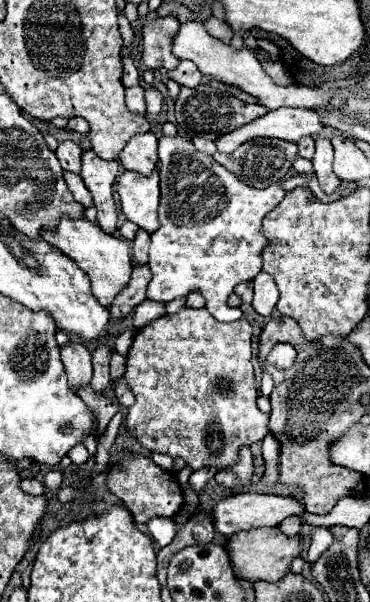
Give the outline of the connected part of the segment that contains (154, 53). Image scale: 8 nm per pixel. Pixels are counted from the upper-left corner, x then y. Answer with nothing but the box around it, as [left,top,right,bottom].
[142,17,180,69]

